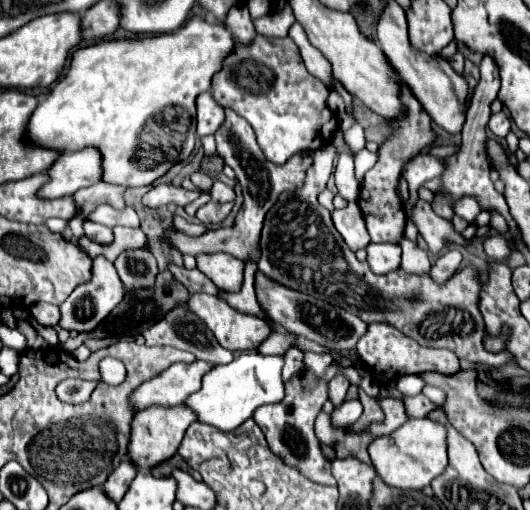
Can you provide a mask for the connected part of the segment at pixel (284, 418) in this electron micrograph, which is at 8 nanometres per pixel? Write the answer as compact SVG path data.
M332 366L324 380L320 380L320 384L300 384L298 380L302 378L302 374L296 374L292 382L286 384L286 396L282 402L272 404L272 406L262 406L254 412L254 420L260 426L260 430L264 432L270 450L278 456L284 458L284 462L292 468L298 468L302 476L306 476L308 480L316 482L316 484L324 484L324 486L334 486L336 480L330 472L332 462L324 456L322 448L320 448L320 440L314 434L314 420L318 416L318 412L322 410L324 402L328 400L328 390L326 390L326 382L336 374L336 368Z

